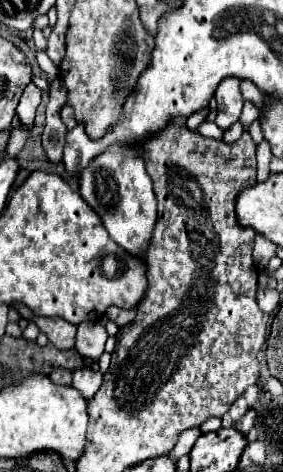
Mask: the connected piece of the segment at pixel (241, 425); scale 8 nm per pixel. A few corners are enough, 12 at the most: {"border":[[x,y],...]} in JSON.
{"border":[[249,410],[235,422],[241,434],[247,434],[255,424],[255,410]]}

